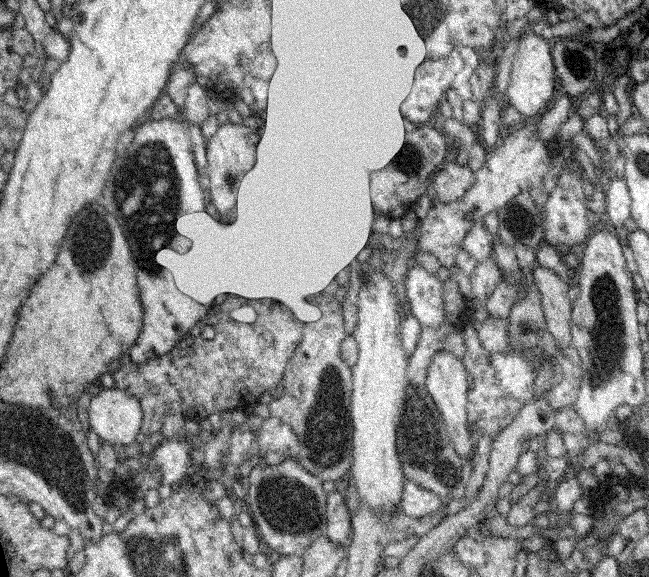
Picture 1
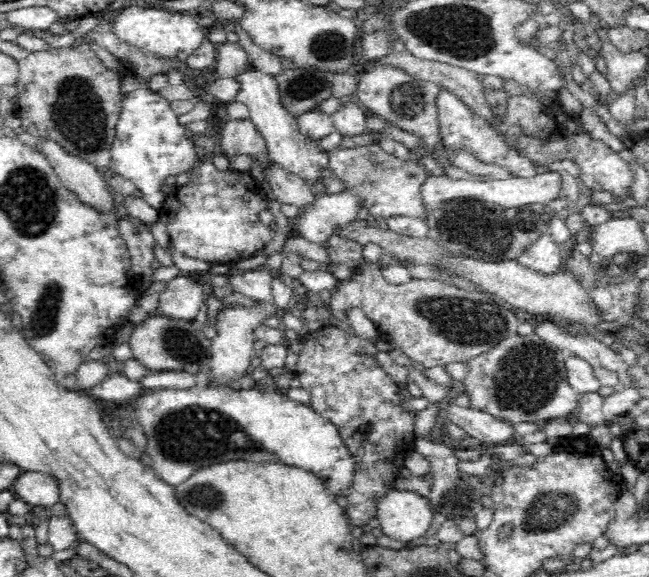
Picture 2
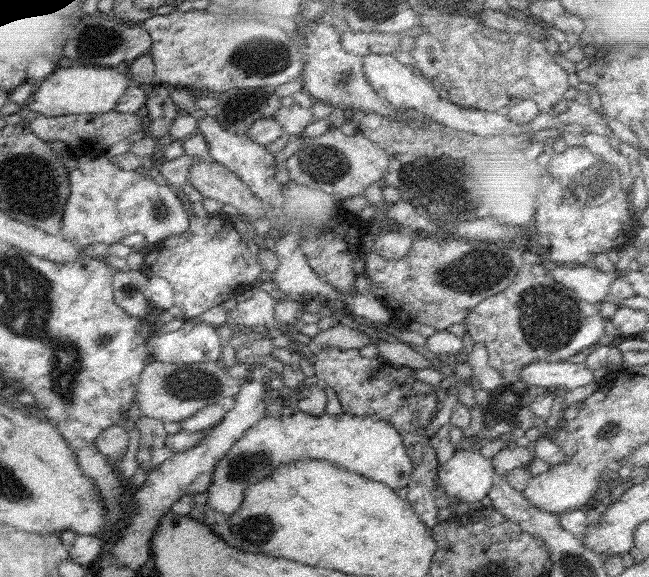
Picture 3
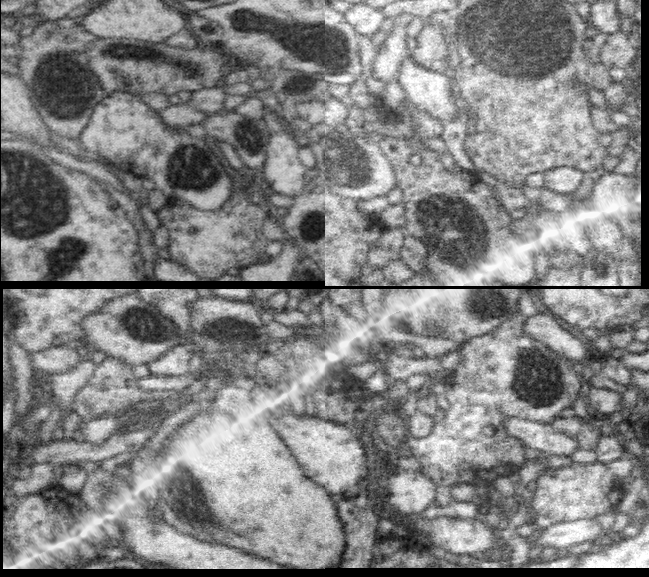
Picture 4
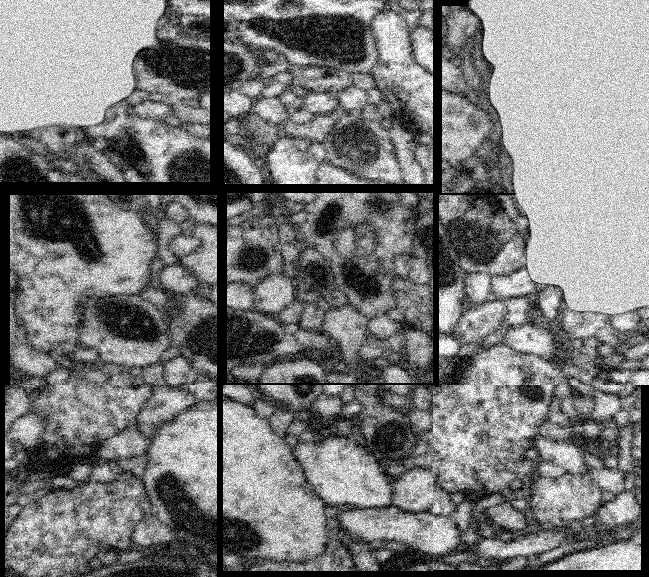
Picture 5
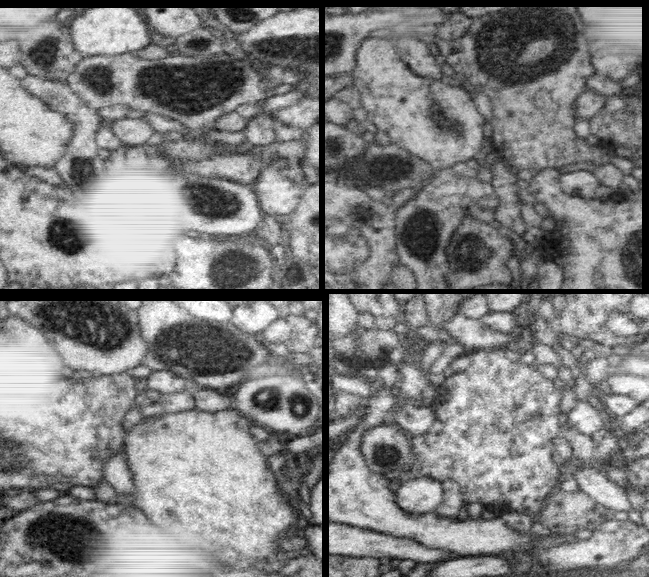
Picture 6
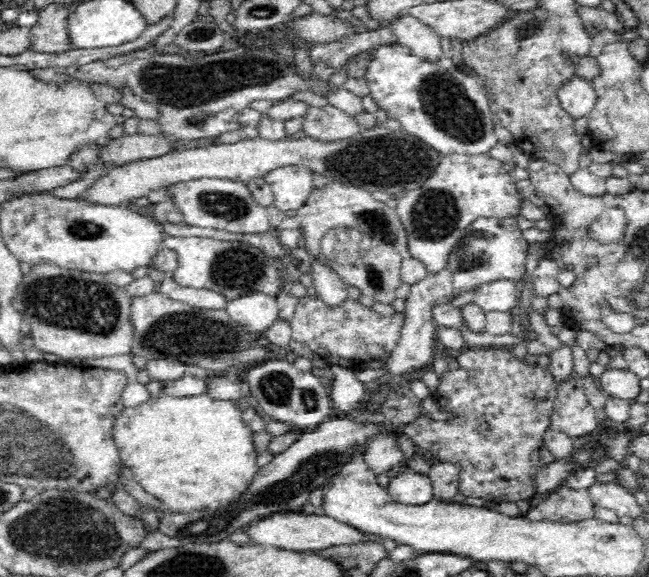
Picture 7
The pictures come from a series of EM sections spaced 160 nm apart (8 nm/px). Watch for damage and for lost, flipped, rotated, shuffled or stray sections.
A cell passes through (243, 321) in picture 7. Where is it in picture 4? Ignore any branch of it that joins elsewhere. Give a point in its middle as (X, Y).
(278, 275)

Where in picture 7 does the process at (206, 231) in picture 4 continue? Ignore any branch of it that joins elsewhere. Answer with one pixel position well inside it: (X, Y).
(234, 269)

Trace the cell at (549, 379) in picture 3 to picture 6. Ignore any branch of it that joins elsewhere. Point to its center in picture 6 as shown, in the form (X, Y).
(595, 483)

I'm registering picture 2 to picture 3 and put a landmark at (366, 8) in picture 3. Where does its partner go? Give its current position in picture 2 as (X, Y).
(448, 33)

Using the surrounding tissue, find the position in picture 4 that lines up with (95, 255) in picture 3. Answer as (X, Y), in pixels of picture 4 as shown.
(113, 183)

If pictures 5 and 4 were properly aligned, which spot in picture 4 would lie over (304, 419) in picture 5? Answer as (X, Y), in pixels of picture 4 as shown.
(305, 413)

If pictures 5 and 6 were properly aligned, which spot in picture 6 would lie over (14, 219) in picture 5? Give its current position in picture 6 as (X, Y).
(0, 224)

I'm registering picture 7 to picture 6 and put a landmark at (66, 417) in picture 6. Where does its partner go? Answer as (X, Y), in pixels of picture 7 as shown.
(69, 405)

